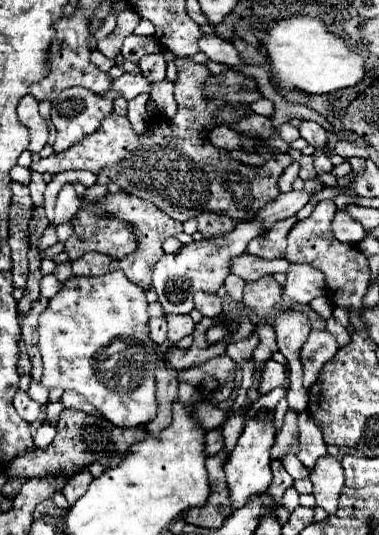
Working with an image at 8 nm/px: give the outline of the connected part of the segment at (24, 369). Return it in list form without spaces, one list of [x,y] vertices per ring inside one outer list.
[[[19,342],[19,348],[21,348],[21,356],[19,356],[19,376],[29,376],[31,374],[31,362],[29,362],[25,344]]]

